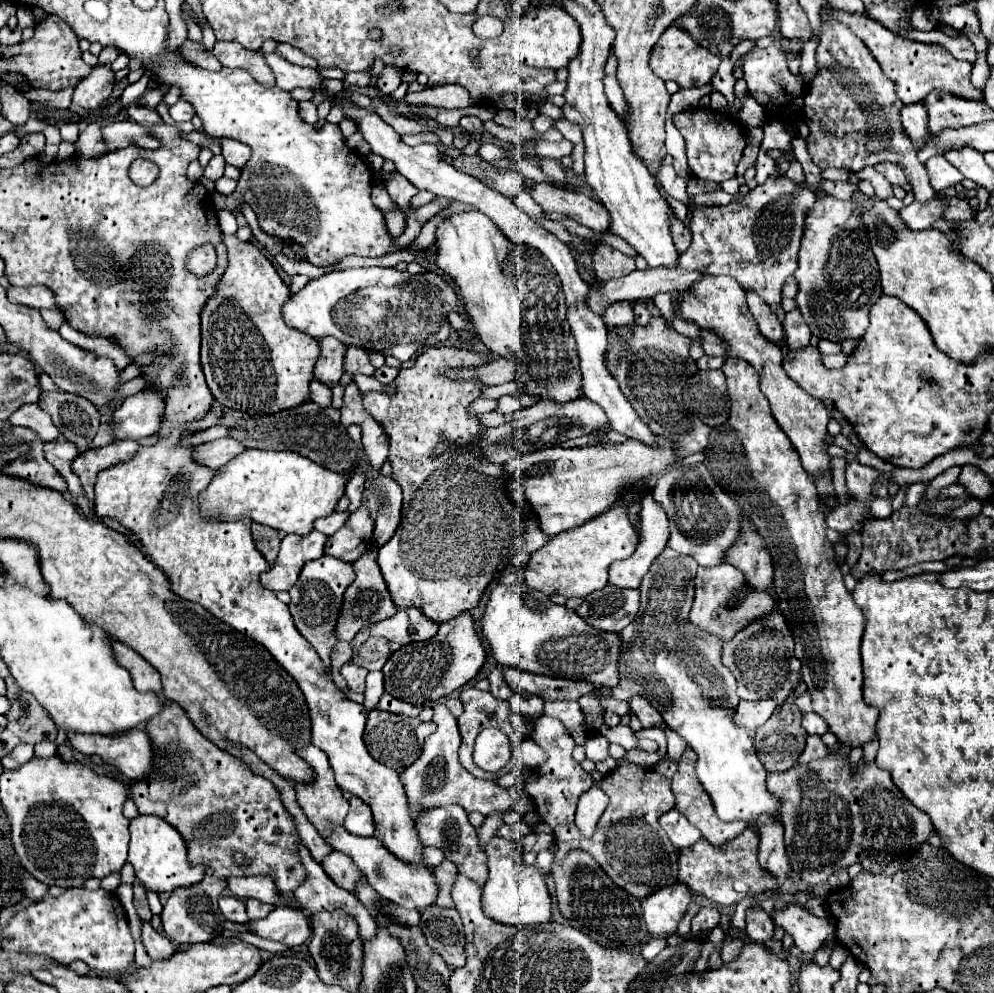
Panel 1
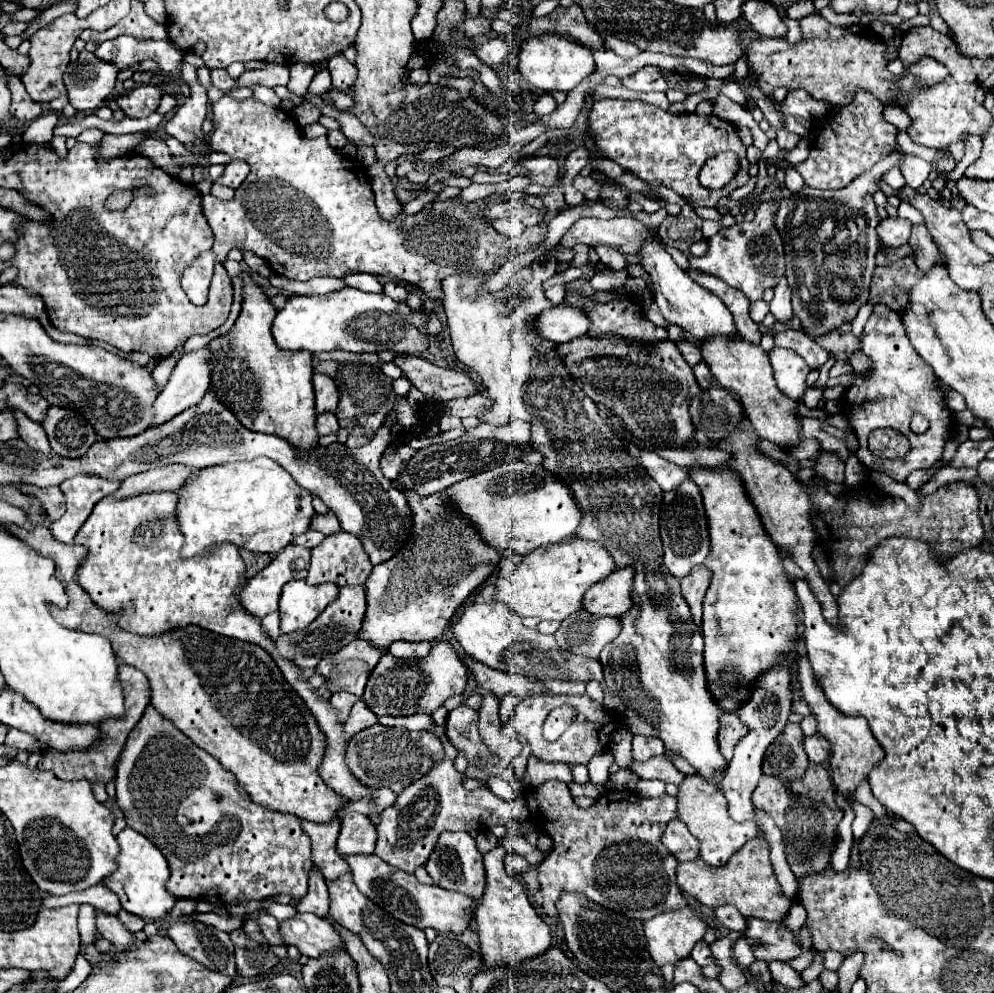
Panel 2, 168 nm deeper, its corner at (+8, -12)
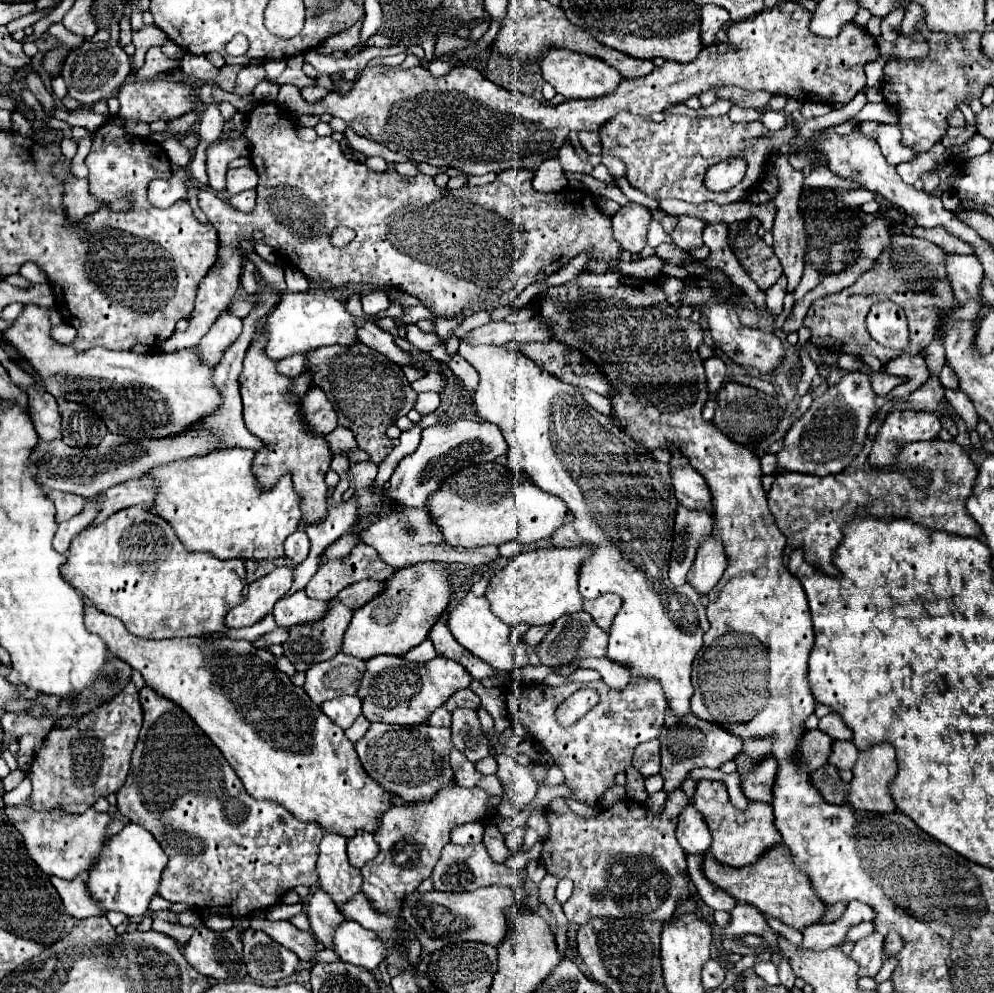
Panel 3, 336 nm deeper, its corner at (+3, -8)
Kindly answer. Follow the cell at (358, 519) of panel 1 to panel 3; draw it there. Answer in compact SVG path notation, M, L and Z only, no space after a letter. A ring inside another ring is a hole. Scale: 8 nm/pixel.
M357 544L351 548L349 556L329 560L319 566L315 576L305 586L309 598L331 600L343 588L359 582L359 580L385 580L393 574L391 566L379 560L377 552L367 544Z

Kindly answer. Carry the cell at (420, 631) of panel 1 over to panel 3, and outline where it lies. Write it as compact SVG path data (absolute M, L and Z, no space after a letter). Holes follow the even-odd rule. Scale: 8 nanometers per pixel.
M427 638L427 640L423 640L419 646L415 646L415 648L411 648L407 654L405 654L405 658L409 660L409 662L429 662L431 658L435 658L435 648L433 648L433 642Z

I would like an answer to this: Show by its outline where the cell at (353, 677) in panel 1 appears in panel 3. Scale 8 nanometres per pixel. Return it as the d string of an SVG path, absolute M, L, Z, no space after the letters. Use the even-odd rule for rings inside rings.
M339 696L323 702L321 710L325 712L325 716L329 716L331 722L347 730L353 724L353 720L361 714L361 700L359 696Z

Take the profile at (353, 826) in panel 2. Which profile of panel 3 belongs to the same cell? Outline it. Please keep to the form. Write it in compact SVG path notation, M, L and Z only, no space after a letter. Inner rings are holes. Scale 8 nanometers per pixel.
M359 830L353 838L349 838L347 842L347 856L349 856L349 862L357 868L363 868L369 860L375 858L379 846L373 838L371 832L365 832L365 830Z

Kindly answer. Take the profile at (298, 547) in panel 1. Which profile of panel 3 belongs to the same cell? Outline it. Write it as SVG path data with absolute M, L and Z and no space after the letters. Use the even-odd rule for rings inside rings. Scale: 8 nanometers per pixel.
M279 566L267 576L251 582L247 586L245 600L227 612L225 624L229 628L243 628L263 620L273 610L277 598L289 592L293 584L293 572L293 566Z

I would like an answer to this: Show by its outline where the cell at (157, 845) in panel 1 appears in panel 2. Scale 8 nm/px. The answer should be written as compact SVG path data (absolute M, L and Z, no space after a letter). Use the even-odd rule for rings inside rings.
M128 826L116 836L116 840L120 844L118 868L108 878L104 878L104 886L110 888L120 898L120 904L128 914L150 920L166 916L168 910L176 904L176 898L164 888L164 884L170 878L170 868L166 858L148 838L144 838L140 832Z

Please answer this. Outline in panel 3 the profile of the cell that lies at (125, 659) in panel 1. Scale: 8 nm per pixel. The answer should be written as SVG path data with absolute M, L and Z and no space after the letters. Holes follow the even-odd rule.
M129 682L121 694L81 718L75 726L67 730L53 728L43 748L33 756L31 770L27 772L33 782L33 808L69 808L71 812L85 812L99 796L117 792L127 778L141 722L143 708L139 704L139 688Z

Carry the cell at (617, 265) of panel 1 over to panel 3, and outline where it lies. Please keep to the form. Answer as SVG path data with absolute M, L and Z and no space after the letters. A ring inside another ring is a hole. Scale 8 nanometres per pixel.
M627 204L623 206L613 218L613 240L627 252L639 254L645 248L647 240L647 224L651 214L641 204Z

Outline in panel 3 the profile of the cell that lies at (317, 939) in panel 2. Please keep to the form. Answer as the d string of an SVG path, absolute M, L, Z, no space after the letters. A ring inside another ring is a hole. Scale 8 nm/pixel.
M343 920L335 926L331 948L341 960L355 966L363 966L371 972L385 958L385 946L381 946L379 938L353 920Z

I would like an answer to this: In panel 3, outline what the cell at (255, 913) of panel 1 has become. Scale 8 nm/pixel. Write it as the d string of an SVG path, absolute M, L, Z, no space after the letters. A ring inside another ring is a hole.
M251 918L251 926L255 930L263 930L281 946L293 950L299 956L299 960L303 960L303 962L311 962L311 958L317 952L315 946L313 946L311 934L297 930L289 920L273 922L273 920L267 920L267 918Z

